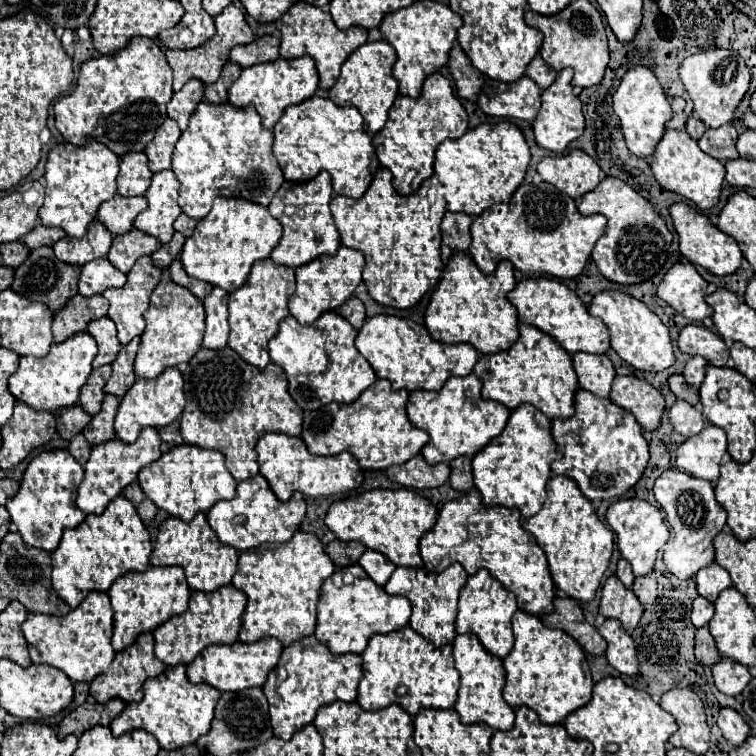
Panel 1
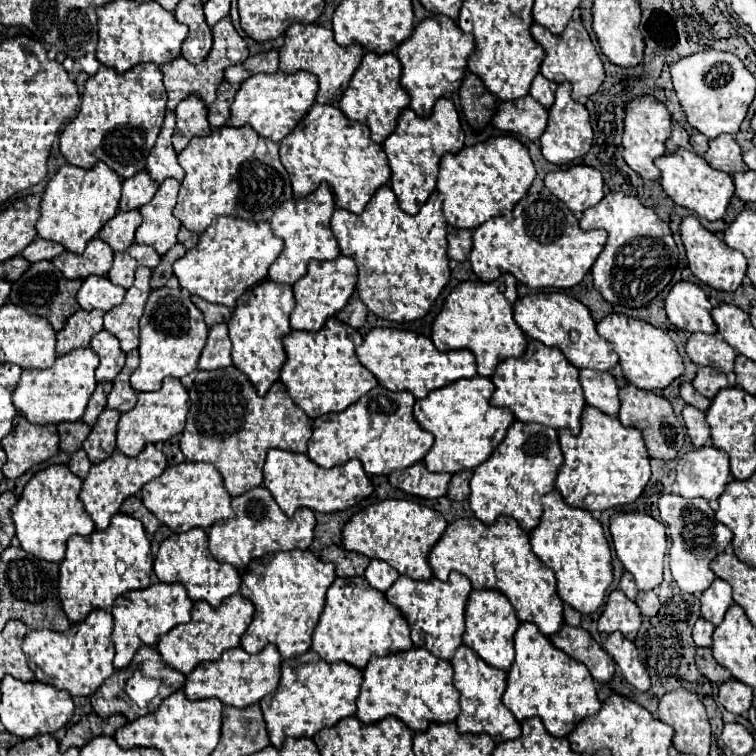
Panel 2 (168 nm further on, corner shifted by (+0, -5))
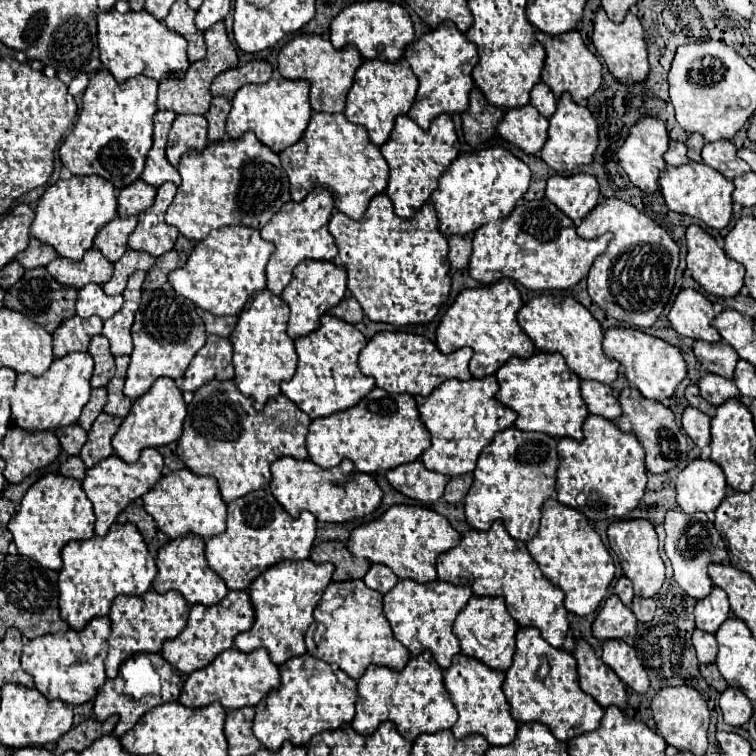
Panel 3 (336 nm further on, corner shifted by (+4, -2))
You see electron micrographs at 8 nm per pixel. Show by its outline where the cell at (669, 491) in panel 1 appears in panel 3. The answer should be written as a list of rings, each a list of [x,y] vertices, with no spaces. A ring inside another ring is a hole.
[[[668,511],[664,519],[664,529],[666,529],[666,555],[674,567],[674,579],[676,583],[696,601],[708,597],[712,591],[712,581],[708,577],[708,565],[710,563],[726,563],[728,561],[728,551],[726,545],[716,531],[714,523],[706,517],[706,513],[684,513],[684,511]]]

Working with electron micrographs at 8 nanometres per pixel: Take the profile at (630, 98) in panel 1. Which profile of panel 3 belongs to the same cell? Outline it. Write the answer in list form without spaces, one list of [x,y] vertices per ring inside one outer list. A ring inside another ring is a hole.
[[[644,119],[632,127],[628,139],[618,149],[618,161],[634,187],[638,187],[644,193],[658,191],[658,177],[666,169],[664,153],[668,151],[668,143],[670,143],[670,137],[668,137],[666,125],[660,119]]]

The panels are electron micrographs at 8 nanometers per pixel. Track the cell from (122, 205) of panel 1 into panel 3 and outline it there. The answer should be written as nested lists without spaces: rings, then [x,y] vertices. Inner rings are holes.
[[[114,217],[108,225],[104,225],[104,229],[96,235],[96,239],[94,239],[94,247],[98,249],[98,251],[102,251],[102,255],[108,259],[108,261],[112,261],[112,263],[116,263],[120,257],[122,257],[122,253],[128,249],[128,245],[126,245],[126,241],[128,241],[128,237],[132,235],[132,231],[136,229],[136,217],[126,217],[126,219],[122,219],[122,217]]]

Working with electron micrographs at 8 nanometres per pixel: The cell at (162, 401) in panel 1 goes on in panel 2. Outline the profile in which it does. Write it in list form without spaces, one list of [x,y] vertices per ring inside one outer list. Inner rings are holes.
[[[166,378],[156,392],[138,392],[138,404],[122,414],[118,422],[118,450],[126,456],[136,456],[146,442],[166,442],[184,430],[186,414],[190,408],[188,390],[178,378]]]

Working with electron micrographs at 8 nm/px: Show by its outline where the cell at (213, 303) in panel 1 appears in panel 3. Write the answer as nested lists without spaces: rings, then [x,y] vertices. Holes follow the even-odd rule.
[[[208,335],[206,345],[196,353],[192,363],[188,365],[184,373],[184,383],[180,389],[194,393],[196,389],[200,389],[200,385],[212,379],[226,381],[232,377],[234,377],[234,367],[232,367],[230,339]]]

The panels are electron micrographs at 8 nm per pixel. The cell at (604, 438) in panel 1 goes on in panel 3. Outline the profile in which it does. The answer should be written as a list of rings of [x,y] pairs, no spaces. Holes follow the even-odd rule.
[[[590,415],[584,423],[584,441],[564,437],[558,441],[560,467],[556,475],[556,499],[578,509],[590,521],[624,519],[638,507],[646,489],[644,449],[634,433],[622,433],[614,421]]]

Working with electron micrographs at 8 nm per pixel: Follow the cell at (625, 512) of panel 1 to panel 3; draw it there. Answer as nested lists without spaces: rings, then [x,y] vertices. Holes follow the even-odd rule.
[[[624,519],[614,521],[608,527],[608,543],[616,553],[624,575],[632,581],[638,597],[654,597],[664,583],[664,561],[658,555],[658,535],[654,525],[646,519]]]

